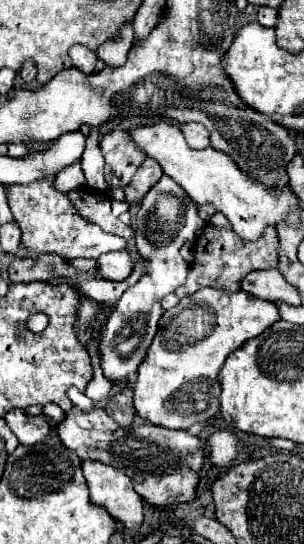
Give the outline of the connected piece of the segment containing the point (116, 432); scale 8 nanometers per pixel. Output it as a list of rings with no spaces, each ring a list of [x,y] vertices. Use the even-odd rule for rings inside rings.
[[[77,406],[71,408],[71,412],[65,412],[65,418],[57,424],[57,436],[61,438],[65,448],[71,448],[81,460],[93,458],[99,460],[103,464],[121,468],[127,476],[131,476],[133,480],[133,488],[135,492],[149,502],[151,506],[173,506],[173,504],[189,504],[195,500],[195,490],[197,490],[197,482],[199,482],[199,474],[205,466],[205,448],[203,448],[203,440],[199,436],[193,436],[185,430],[167,430],[167,428],[159,428],[153,424],[143,424],[135,430],[131,428],[121,428],[115,420],[111,420],[111,416],[107,416],[107,412],[103,408],[95,408],[91,412],[83,412]]]

